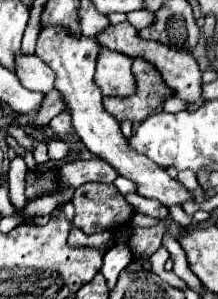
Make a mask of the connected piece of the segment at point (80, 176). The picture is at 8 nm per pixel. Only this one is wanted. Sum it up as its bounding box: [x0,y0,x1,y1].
[58,157,118,189]

